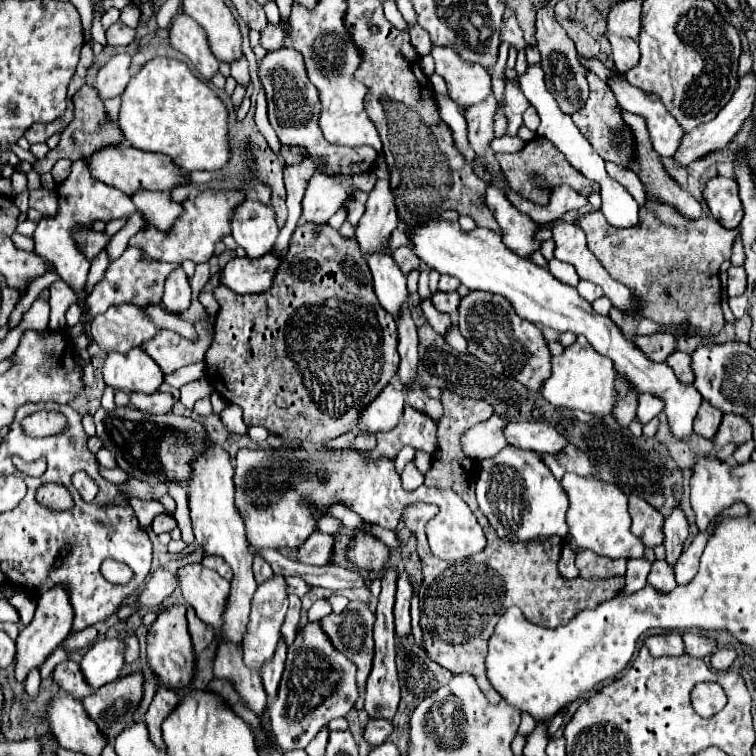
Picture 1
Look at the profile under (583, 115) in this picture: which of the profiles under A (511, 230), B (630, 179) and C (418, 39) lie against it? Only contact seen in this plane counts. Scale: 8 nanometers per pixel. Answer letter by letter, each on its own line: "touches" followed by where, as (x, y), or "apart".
A: apart
B: touches (616, 163)
C: apart

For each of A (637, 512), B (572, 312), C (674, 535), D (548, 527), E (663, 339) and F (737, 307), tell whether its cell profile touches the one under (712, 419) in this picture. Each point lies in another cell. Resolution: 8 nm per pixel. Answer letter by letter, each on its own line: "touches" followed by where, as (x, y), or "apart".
A: apart
B: touches (696, 415)
C: apart
D: apart
E: apart
F: apart

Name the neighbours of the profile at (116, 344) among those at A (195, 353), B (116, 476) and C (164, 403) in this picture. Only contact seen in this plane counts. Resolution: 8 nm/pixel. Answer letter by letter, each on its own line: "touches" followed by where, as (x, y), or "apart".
A: touches (151, 338)
B: apart
C: apart

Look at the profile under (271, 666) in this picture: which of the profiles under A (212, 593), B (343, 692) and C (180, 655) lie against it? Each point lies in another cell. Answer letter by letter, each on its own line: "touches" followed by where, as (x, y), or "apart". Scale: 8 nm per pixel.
A: apart
B: touches (281, 675)
C: apart

